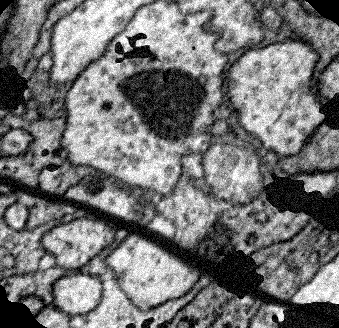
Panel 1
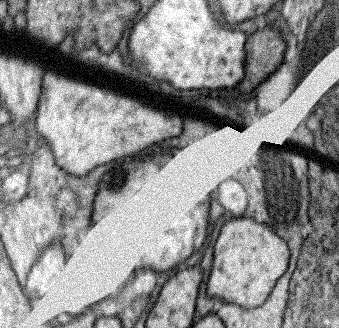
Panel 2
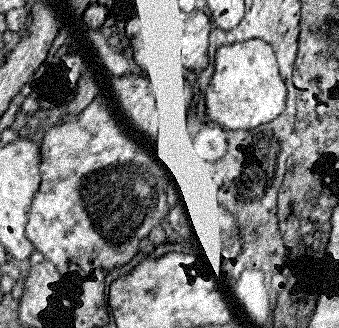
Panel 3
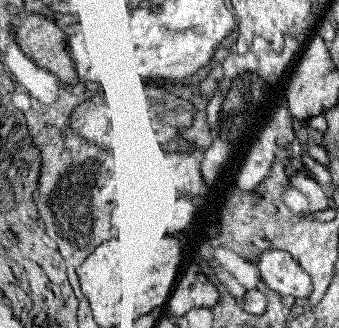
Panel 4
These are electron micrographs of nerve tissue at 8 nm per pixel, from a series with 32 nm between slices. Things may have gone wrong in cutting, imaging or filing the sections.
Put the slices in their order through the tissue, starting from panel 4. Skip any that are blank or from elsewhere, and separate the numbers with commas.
4, 3, 2, 1

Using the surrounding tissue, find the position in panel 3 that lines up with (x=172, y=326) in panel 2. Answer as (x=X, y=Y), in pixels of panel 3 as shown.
(x=189, y=16)

